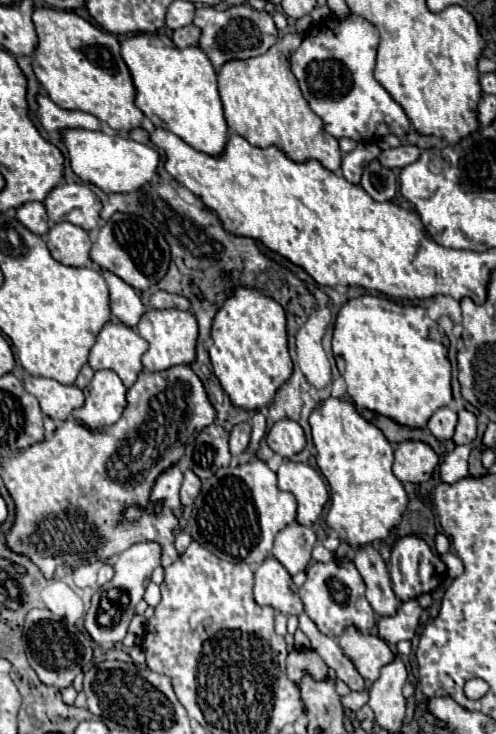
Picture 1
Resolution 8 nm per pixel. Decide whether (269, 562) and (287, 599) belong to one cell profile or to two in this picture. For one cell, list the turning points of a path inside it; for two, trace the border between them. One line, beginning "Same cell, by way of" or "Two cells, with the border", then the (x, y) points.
Same cell, by way of (266, 588)

